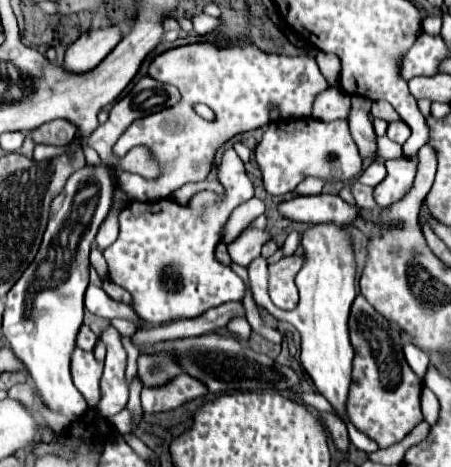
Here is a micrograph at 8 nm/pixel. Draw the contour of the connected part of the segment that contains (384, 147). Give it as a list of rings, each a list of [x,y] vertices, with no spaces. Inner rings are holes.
[[[386,137],[378,139],[378,159],[380,161],[388,161],[388,159],[394,159],[398,157],[398,145],[388,141]]]

